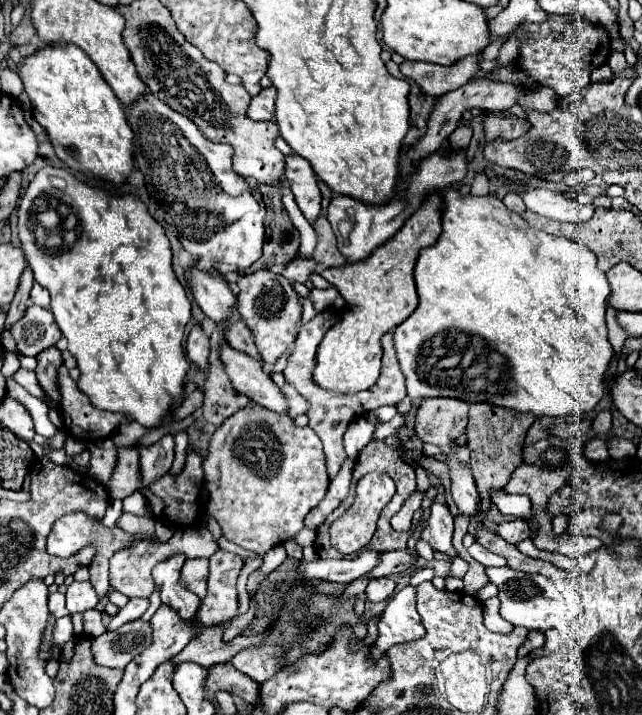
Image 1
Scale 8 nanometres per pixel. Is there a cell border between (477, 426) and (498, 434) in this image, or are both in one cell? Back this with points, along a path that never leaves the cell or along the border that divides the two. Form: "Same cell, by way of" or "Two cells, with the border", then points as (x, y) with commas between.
Same cell, by way of (489, 427)

